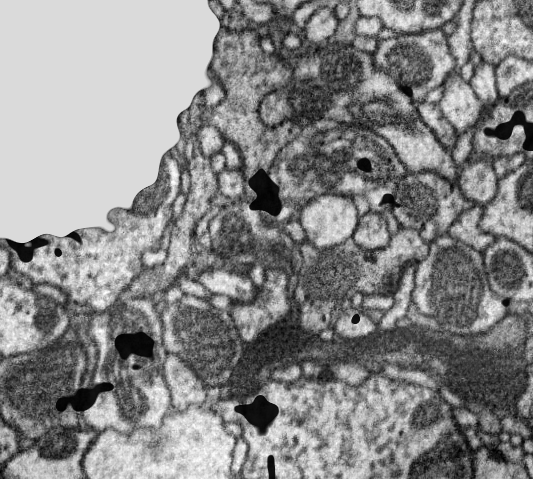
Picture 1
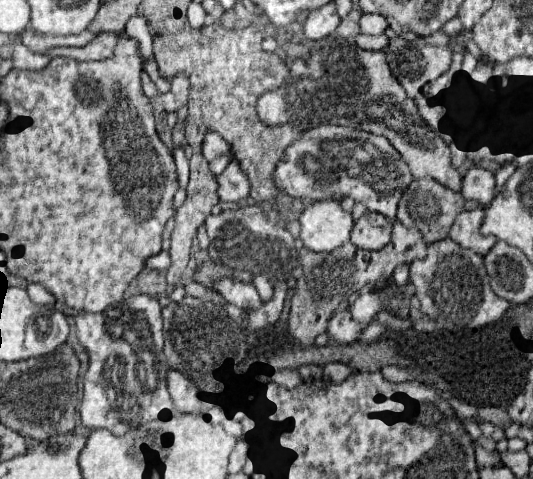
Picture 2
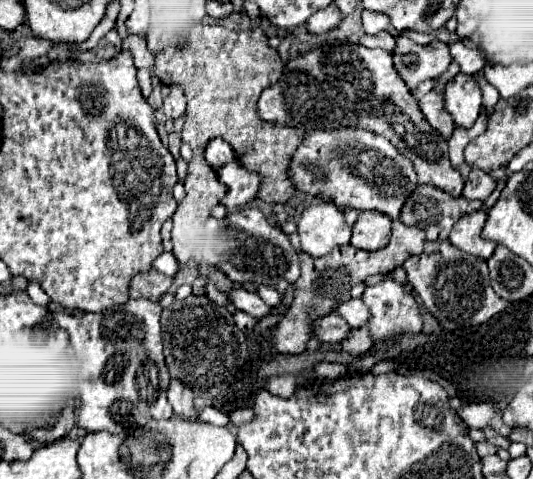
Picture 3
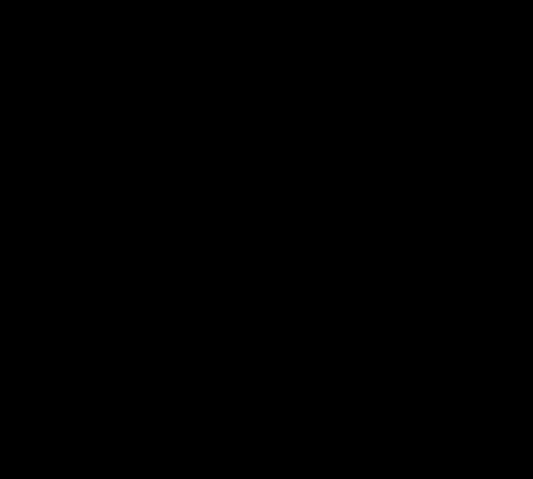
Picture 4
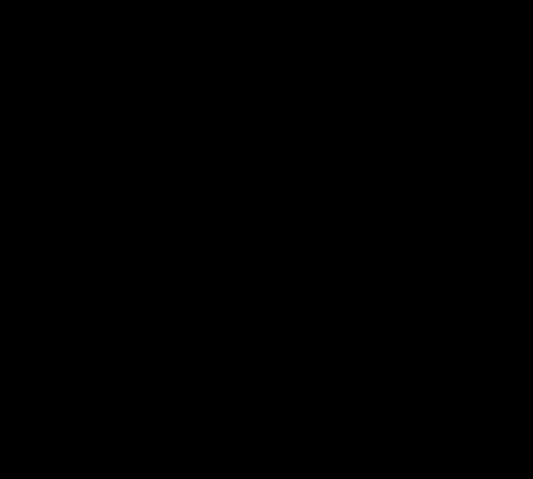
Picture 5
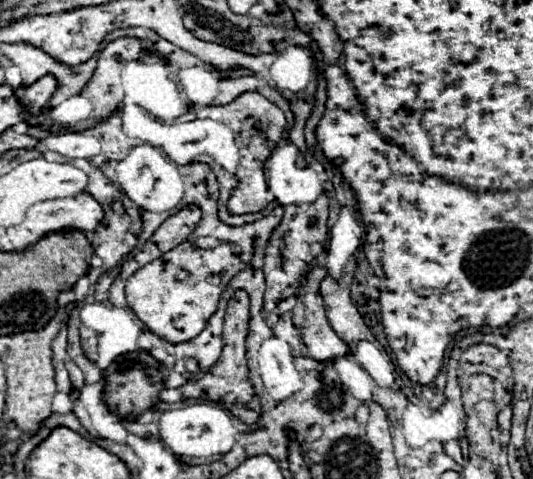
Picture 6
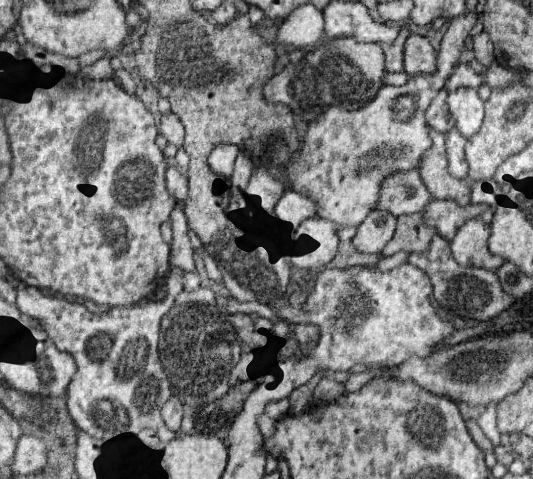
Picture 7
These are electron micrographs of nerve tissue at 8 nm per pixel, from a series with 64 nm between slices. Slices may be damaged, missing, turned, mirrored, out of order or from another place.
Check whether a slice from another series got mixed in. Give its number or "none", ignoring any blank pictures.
6

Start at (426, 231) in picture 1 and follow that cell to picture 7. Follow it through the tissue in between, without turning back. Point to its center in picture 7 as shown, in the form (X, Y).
(447, 217)

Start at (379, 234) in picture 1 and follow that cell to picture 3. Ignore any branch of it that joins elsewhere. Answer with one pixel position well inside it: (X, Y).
(372, 232)

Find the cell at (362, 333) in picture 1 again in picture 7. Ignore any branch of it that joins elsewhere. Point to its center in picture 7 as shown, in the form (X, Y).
(306, 333)

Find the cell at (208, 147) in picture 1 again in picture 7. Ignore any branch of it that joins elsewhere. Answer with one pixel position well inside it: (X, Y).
(222, 161)

